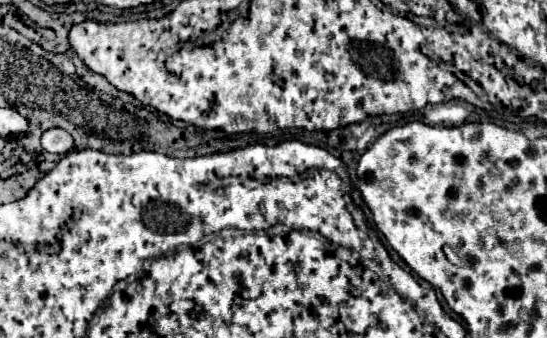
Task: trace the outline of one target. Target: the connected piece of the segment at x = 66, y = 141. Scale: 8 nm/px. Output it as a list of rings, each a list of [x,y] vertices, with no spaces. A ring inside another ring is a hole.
[[[50,128],[42,134],[42,148],[52,154],[66,154],[72,148],[72,136],[64,128]]]

